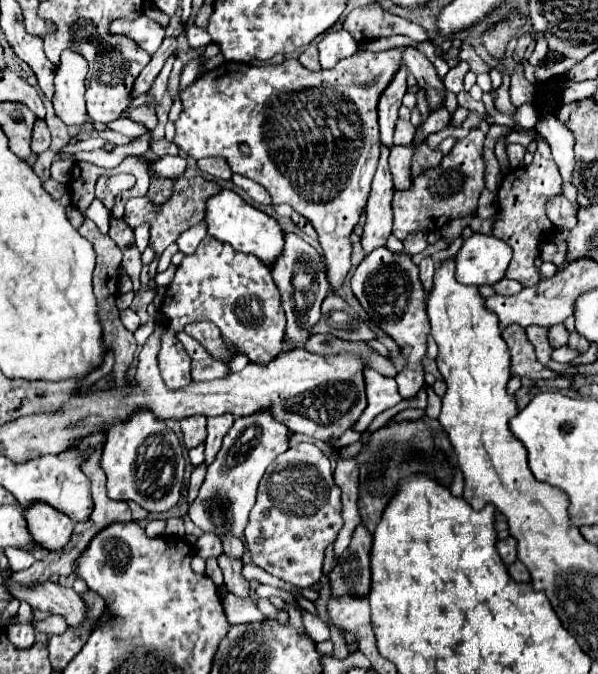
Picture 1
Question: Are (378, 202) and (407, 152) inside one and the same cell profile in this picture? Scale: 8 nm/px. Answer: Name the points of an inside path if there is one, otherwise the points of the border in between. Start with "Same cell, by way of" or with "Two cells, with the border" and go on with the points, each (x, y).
Two cells, with the border (390, 150), (388, 164), (391, 170), (392, 182), (394, 188), (396, 189), (396, 192)

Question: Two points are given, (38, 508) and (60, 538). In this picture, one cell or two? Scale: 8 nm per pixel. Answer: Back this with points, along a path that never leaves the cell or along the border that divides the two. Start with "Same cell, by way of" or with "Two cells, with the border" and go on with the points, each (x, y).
Same cell, by way of (53, 537)

